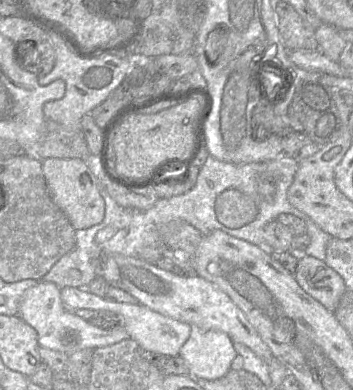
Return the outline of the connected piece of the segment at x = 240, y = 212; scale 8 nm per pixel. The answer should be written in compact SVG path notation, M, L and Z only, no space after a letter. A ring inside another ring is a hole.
M280 154L277 158L272 160L246 164L233 164L220 161L210 155L201 166L196 184L188 192L170 198L159 198L155 204L147 210L135 210L120 206L107 193L99 179L99 190L105 201L105 213L102 222L90 228L76 230L75 247L70 252L62 256L41 280L52 282L60 288L88 288L90 282L98 274L98 267L101 264L102 258L106 257L107 254L121 254L124 256L136 257L139 250L144 247L160 247L162 255L162 243L170 236L170 223L187 222L199 230L203 236L214 230L221 230L231 236L246 240L257 246L265 246L265 226L269 222L276 220L276 218L283 213L292 214L305 222L307 234L310 237L310 244L305 249L304 254L325 261L326 247L330 239L333 237L319 228L309 216L295 208L287 199L287 191L294 180L297 169L298 162L293 159L291 155L285 154ZM271 186L275 187L275 193L273 196L270 196L268 192L268 187ZM107 226L113 226L116 229L115 235L109 240L97 243L95 238L98 231L106 228ZM71 269L78 269L81 272L81 278L72 278L69 275L69 271Z

